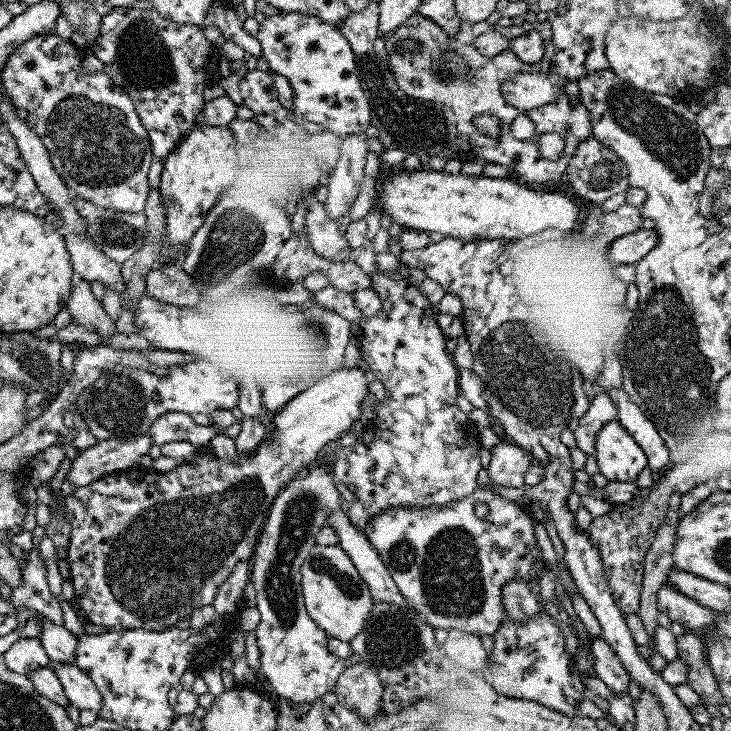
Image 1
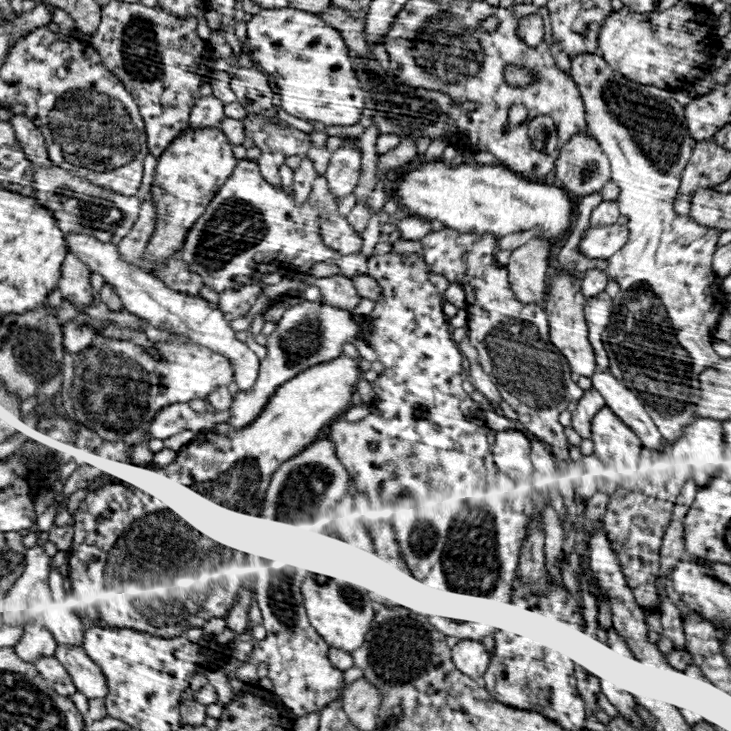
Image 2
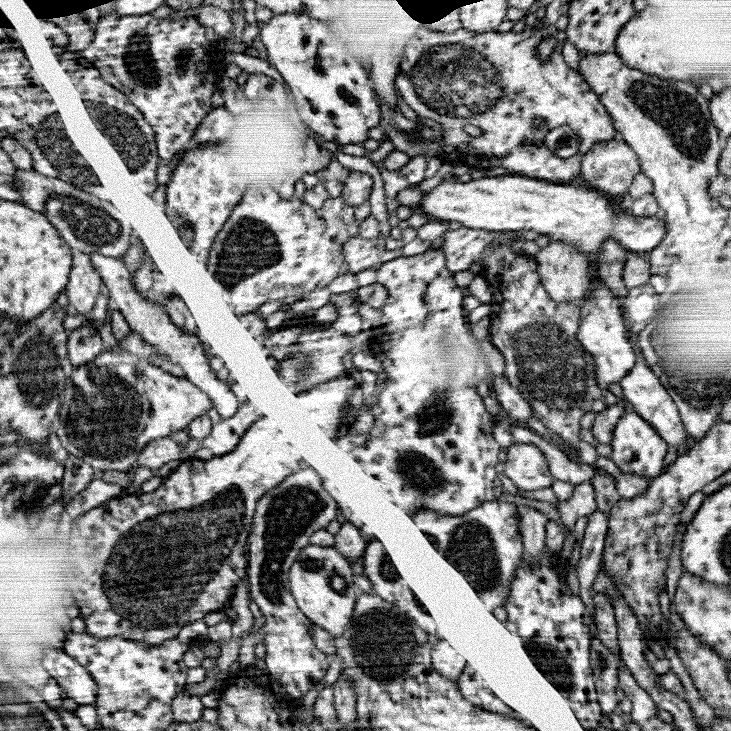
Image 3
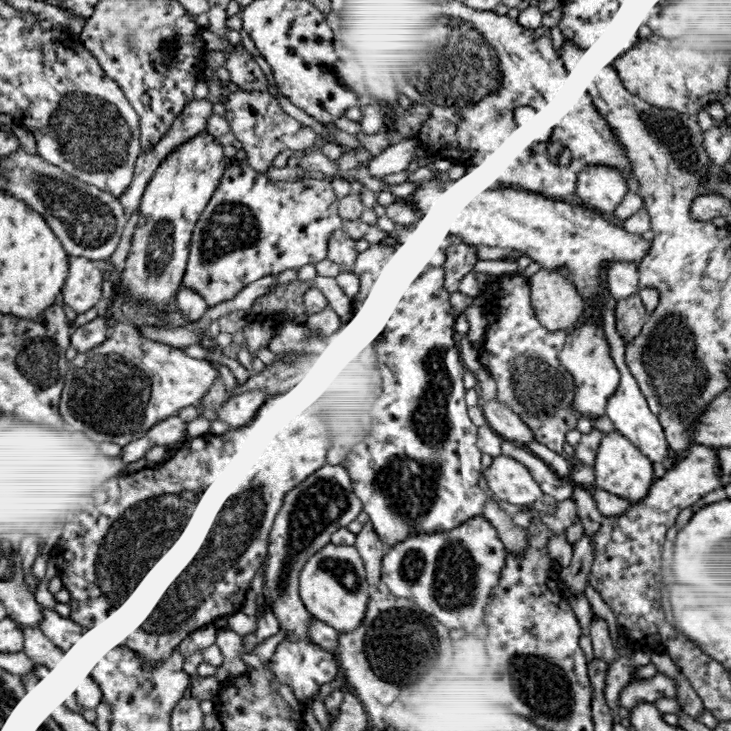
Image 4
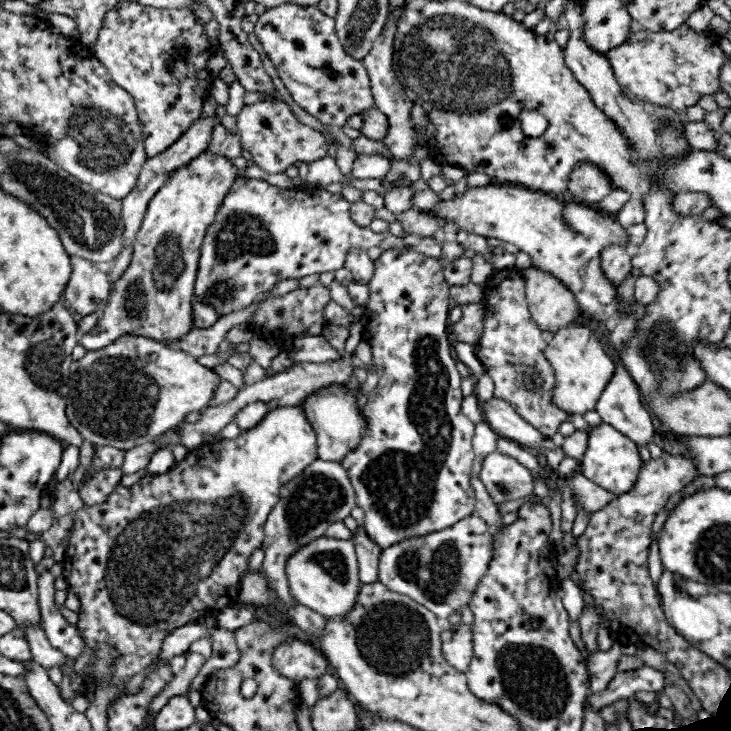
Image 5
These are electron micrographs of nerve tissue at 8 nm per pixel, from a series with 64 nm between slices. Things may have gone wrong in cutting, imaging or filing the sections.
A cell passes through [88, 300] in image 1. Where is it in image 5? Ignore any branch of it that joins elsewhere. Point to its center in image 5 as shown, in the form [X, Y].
[87, 289]

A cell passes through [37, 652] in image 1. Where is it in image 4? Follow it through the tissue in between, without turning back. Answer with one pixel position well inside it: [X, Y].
[5, 636]

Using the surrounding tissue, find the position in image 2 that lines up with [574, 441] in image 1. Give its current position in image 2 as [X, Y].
[574, 425]

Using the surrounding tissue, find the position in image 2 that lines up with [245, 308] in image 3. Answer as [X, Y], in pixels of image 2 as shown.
[234, 286]

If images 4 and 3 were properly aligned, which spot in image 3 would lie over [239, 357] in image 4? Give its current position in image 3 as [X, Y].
[227, 384]

